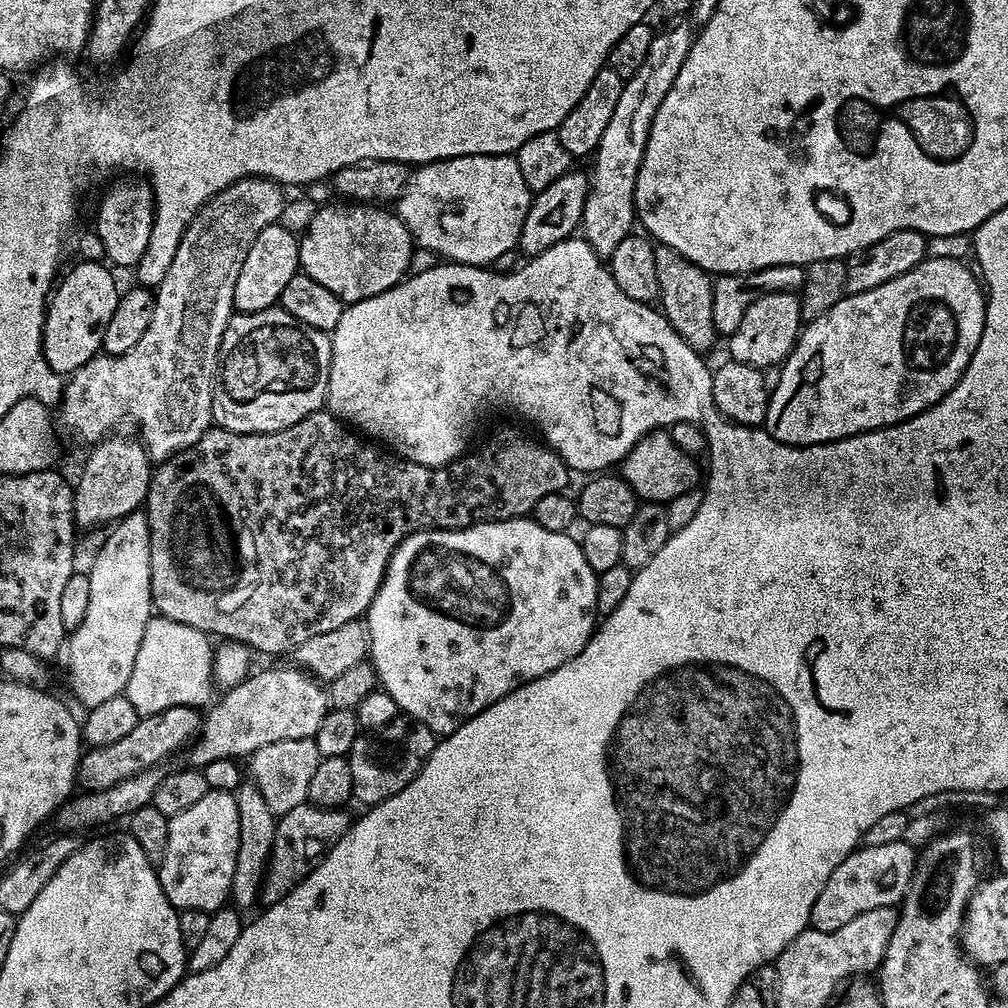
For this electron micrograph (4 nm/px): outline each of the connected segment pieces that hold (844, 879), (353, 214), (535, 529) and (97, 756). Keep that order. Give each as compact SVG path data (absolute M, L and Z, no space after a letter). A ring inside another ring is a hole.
M905 839L886 842L886 846L864 844L857 848L837 866L830 878L826 878L822 894L814 898L808 919L810 927L814 930L834 931L838 930L838 926L846 926L846 922L866 914L866 910L896 908L912 881L917 855L917 849Z
M359 202L336 203L340 204L317 207L310 226L299 237L300 268L307 276L314 278L314 282L322 282L322 286L326 286L326 290L344 301L345 305L357 304L359 300L374 298L390 290L409 275L414 241L402 218L387 207Z
M531 518L518 520L484 520L468 528L427 528L405 538L394 550L386 566L386 574L380 583L378 594L370 602L366 613L368 630L368 656L372 669L376 671L379 687L400 707L401 713L426 722L437 737L443 738L458 730L470 718L498 702L506 694L520 688L526 682L542 678L558 666L570 662L588 645L589 638L598 624L596 610L596 578L598 573L586 562L580 541L568 532L551 532Z
M170 706L170 710L141 716L134 730L130 730L130 734L126 734L119 742L113 742L110 746L88 748L81 755L80 765L76 768L77 785L85 792L110 790L118 786L118 782L126 782L126 778L142 774L142 770L163 765L167 756L174 755L180 747L183 749L195 741L200 735L201 723L201 713L186 706Z

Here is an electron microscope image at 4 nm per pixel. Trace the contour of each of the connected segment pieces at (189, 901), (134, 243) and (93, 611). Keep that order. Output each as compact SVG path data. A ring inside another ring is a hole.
M209 790L194 806L171 817L170 843L166 845L166 858L158 865L160 885L177 910L202 910L209 914L229 903L234 878L234 862L238 858L238 802L230 792Z
M147 179L124 180L116 184L104 196L100 209L96 212L94 233L102 242L103 259L109 265L117 264L120 268L135 269L146 246L150 246L150 230L154 230L156 200L152 197L152 186Z
M137 510L130 515L124 516L111 529L112 533L104 540L104 545L96 552L96 557L92 560L92 569L87 569L86 575L90 578L90 602L86 606L86 618L82 618L82 626L75 628L66 640L66 656L68 652L68 688L72 691L72 696L78 703L84 704L85 709L98 706L101 702L107 702L108 699L115 696L125 695L130 674L134 674L134 658L138 658L138 646L142 646L142 638L146 634L148 621L154 615L152 606L152 571L150 570L150 526L148 525L147 511Z

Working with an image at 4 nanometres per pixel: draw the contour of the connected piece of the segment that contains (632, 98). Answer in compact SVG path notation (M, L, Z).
M676 24L665 32L657 31L653 35L646 59L642 66L638 66L638 71L625 80L622 95L618 98L618 107L614 109L614 114L602 133L602 142L598 142L591 157L586 206L582 210L579 231L585 242L601 258L612 256L618 242L633 235L634 225L637 223L634 186L638 178L638 166L642 164L642 154L650 136L650 126L654 122L654 114L658 114L658 106L662 106L662 98L670 94L674 78L678 78L682 62L686 62L693 39L693 29L688 29L684 24Z

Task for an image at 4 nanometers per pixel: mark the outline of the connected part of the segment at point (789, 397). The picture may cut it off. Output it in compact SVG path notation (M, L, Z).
M926 258L914 270L894 278L890 282L882 282L882 286L874 286L874 290L859 292L853 296L845 294L838 303L830 306L826 314L807 321L803 325L796 345L792 348L788 359L782 365L782 379L768 398L768 413L763 427L780 444L828 444L832 440L844 440L847 436L856 436L859 432L872 432L876 428L889 428L901 420L909 420L919 412L925 412L938 403L962 377L966 366L970 366L970 358L974 358L974 350L978 350L978 342L984 329L984 305L986 292L978 279L977 273L967 268L964 260L950 258Z

